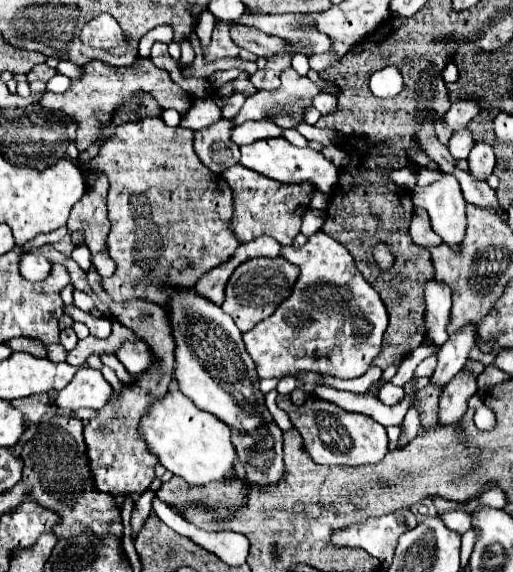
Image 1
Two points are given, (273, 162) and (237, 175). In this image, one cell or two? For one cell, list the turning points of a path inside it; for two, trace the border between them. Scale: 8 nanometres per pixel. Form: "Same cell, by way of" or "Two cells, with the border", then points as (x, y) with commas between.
Two cells, with the border (240, 163), (245, 168), (249, 168), (249, 170), (254, 170), (267, 178), (278, 180), (278, 183), (312, 183), (315, 189)

